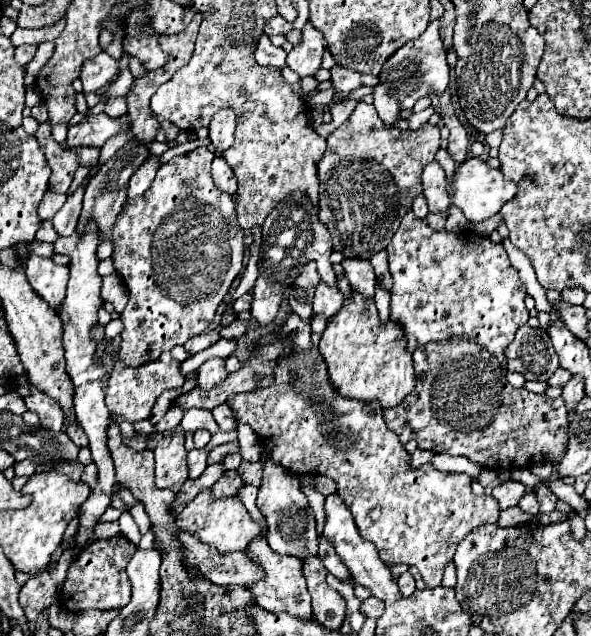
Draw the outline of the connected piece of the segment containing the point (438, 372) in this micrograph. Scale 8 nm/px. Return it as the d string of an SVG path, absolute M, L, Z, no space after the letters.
M454 336L454 340L444 340L444 342L434 342L434 344L426 344L422 348L414 350L414 370L416 370L416 386L414 390L402 400L402 404L384 410L384 420L390 426L390 430L394 430L400 436L400 442L406 444L408 440L416 440L420 450L430 450L434 454L450 454L450 456L466 456L470 462L476 462L484 468L496 470L496 472L510 472L516 468L532 468L538 462L556 462L564 456L566 452L566 444L568 444L568 412L566 406L562 404L562 398L548 398L544 394L532 394L526 388L514 388L510 386L504 378L506 378L506 368L502 368L502 364L498 364L498 360L494 360L494 356L490 356L490 352L486 352L484 348L478 348L478 344L474 344L474 340L466 340L464 336Z

